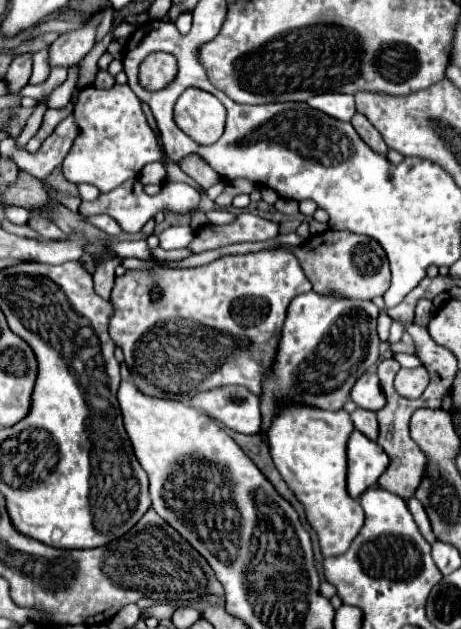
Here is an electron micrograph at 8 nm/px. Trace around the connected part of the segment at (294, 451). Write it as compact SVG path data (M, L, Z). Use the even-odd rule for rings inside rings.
M290 401L278 405L278 411L266 429L274 465L302 501L308 523L318 533L324 557L346 553L364 521L360 503L346 491L346 441L352 429L352 419L344 409L326 411Z

